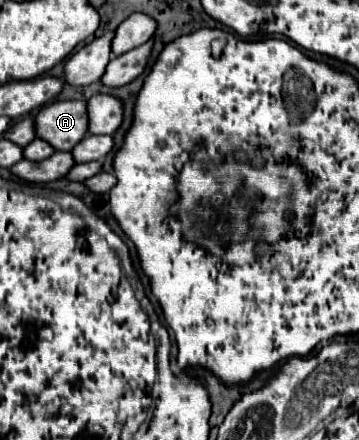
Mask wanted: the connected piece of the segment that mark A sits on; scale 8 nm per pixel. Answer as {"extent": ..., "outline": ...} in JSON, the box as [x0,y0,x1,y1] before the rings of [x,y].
{"extent":[35,101,89,151],"outline":[[[55,101],[43,107],[35,117],[35,131],[57,151],[73,151],[89,133],[87,101]]]}

